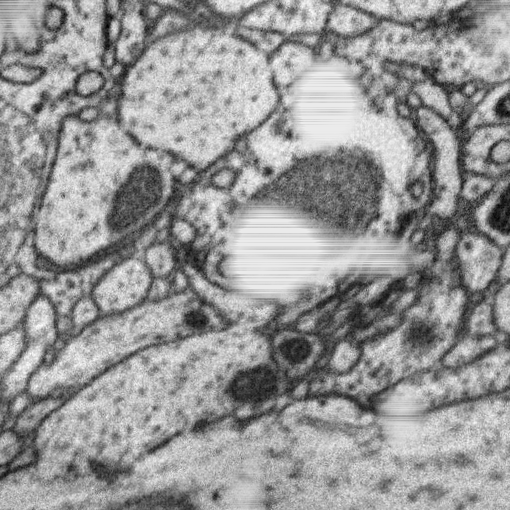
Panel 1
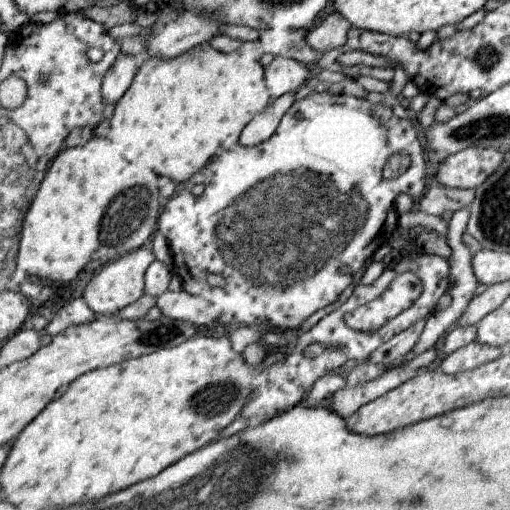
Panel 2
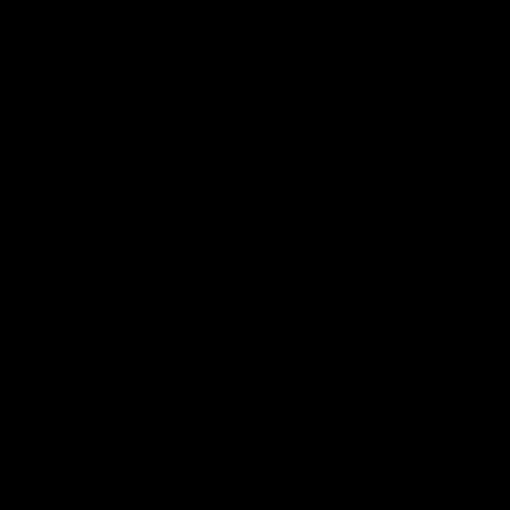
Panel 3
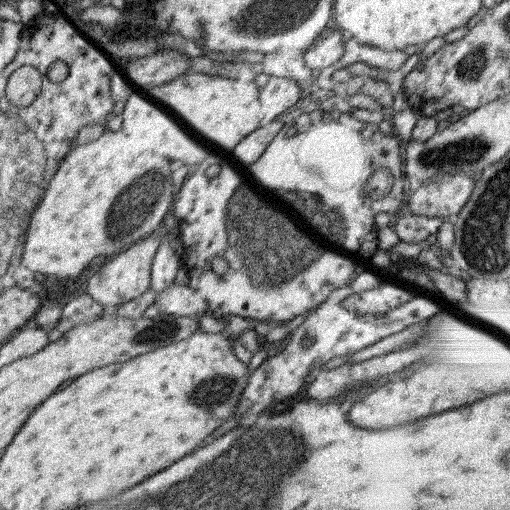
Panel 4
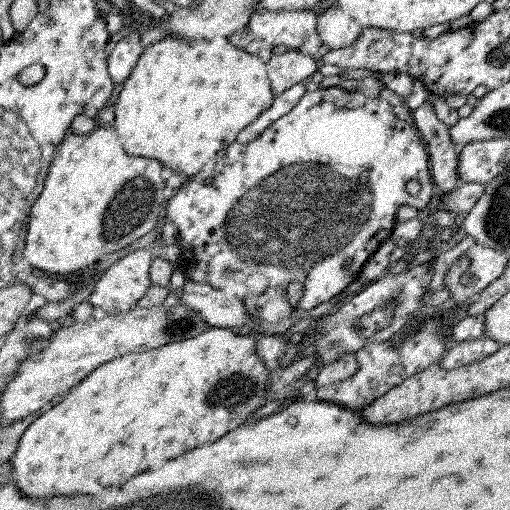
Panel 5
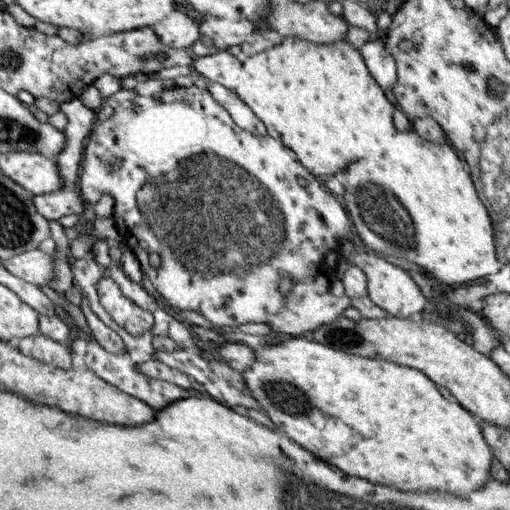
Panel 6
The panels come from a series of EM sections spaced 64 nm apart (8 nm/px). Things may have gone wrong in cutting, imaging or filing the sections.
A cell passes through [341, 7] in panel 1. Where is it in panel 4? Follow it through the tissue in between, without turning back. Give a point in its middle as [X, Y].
[331, 50]

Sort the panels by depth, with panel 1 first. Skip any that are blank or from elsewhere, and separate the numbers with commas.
1, 5, 6, 2, 4

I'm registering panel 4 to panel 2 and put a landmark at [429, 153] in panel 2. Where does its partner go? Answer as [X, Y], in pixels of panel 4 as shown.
[411, 175]

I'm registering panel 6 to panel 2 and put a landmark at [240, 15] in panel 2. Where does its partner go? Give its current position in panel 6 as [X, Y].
[265, 12]

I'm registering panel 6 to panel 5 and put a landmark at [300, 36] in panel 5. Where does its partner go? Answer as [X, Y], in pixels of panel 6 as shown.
[210, 35]

